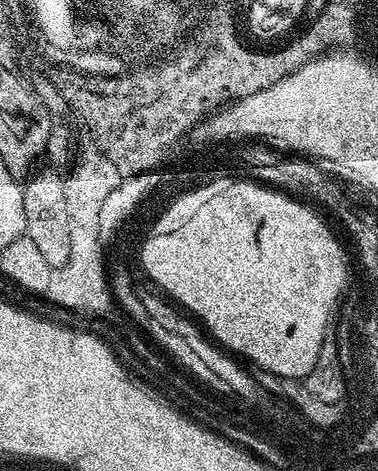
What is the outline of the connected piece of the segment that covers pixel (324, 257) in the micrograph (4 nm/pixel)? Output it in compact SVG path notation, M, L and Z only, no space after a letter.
M252 181L228 182L228 186L220 191L194 191L193 197L185 197L177 201L169 209L169 214L163 215L161 225L157 225L157 230L153 233L153 241L145 245L145 264L148 267L149 277L157 277L161 281L161 287L176 293L174 302L182 309L190 309L192 316L207 330L208 336L212 338L218 346L224 347L230 354L238 358L246 357L250 361L250 366L258 369L265 369L273 372L276 376L287 376L303 379L315 367L315 359L319 359L319 347L323 347L323 335L334 324L335 314L339 309L339 302L347 289L347 282L350 280L349 265L345 262L345 249L337 242L337 237L308 209L305 205L293 201L292 196L286 195L275 188L266 187L264 184Z

